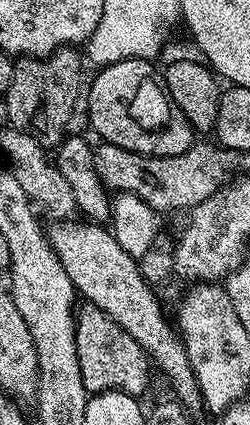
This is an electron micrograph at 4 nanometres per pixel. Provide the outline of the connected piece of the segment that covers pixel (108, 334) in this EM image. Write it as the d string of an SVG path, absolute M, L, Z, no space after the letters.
M85 302L79 308L76 321L76 348L80 358L82 381L90 393L121 391L127 395L143 396L143 391L148 387L148 367L150 371L148 354L144 352L142 345L138 345L138 341L134 341L134 337L130 337L130 333L126 333L126 329L122 329L107 313L98 309L98 305Z

